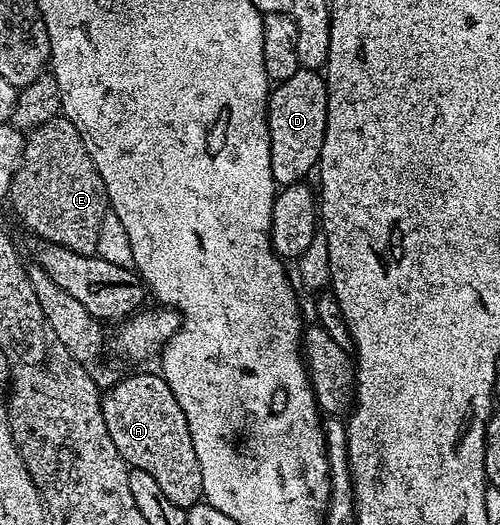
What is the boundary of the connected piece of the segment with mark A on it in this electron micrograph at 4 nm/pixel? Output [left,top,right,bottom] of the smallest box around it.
[102,372,203,509]

